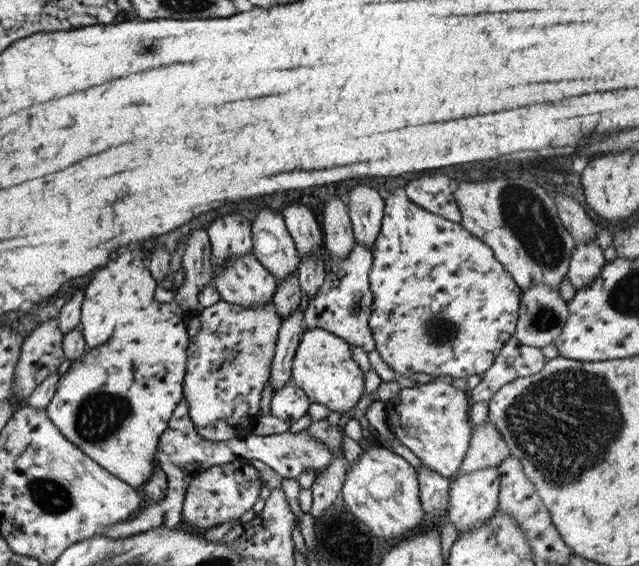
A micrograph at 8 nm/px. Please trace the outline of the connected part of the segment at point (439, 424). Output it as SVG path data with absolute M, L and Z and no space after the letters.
M435 377L431 382L400 388L395 399L384 401L389 431L420 460L446 478L455 475L470 441L472 425L468 418L468 394L454 388L453 377Z

